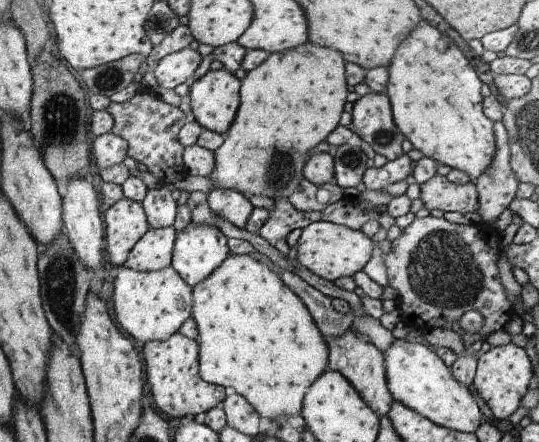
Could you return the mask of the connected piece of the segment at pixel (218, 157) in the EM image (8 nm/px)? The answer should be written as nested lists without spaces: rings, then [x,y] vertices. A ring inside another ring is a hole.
[[[306,42],[304,46],[270,56],[248,72],[241,82],[239,108],[228,136],[215,154],[214,172],[208,176],[214,189],[231,189],[249,197],[261,195],[273,200],[289,198],[304,180],[302,172],[310,158],[308,152],[326,140],[339,125],[347,102],[345,60],[340,52]]]

